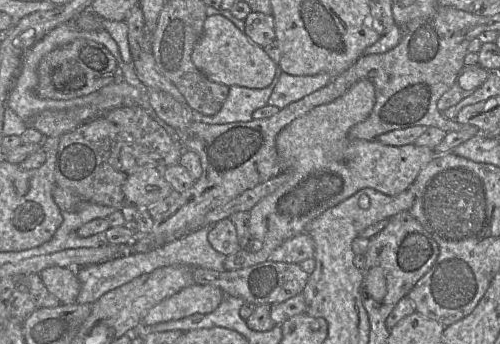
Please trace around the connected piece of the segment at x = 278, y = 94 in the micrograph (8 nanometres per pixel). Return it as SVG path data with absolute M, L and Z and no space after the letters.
M282 72L268 104L282 109L326 86L331 80L333 77L327 73L296 76Z

